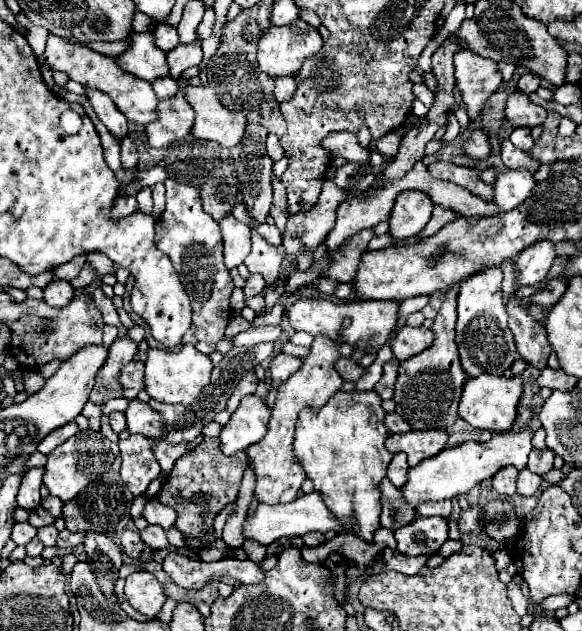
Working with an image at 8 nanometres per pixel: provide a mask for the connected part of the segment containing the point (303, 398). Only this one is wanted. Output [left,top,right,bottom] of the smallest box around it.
[246,335,342,504]

